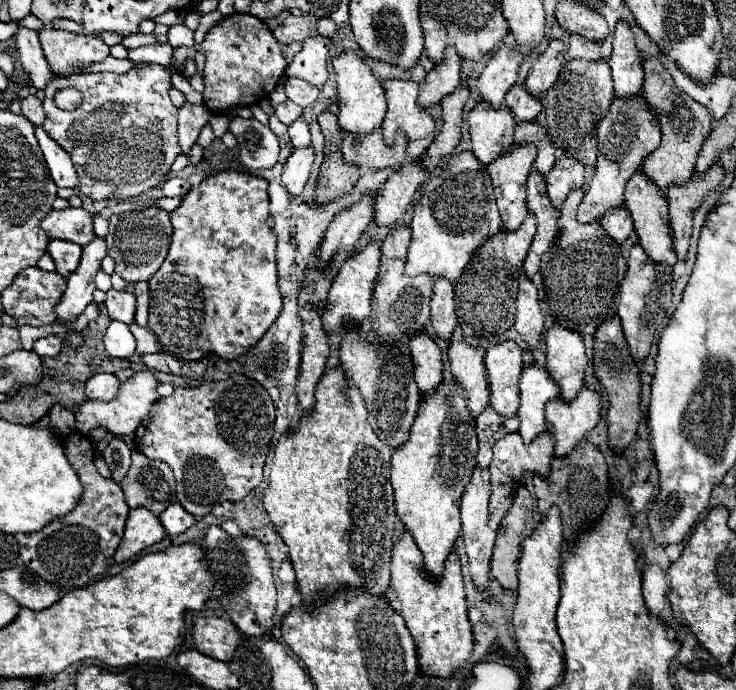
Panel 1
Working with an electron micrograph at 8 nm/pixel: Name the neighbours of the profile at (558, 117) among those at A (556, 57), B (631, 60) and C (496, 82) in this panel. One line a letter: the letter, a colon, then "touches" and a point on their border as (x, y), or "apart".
A: touches (554, 81)
B: touches (611, 78)
C: apart

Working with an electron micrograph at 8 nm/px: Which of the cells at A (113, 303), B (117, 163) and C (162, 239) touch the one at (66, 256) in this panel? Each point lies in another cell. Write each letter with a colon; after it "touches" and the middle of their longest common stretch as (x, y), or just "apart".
A: apart
B: apart
C: apart

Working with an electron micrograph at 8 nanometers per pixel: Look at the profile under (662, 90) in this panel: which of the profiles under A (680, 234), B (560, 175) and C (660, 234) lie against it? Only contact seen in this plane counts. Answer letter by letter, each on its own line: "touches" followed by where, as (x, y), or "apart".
A: touches (680, 185)
B: apart
C: touches (651, 182)

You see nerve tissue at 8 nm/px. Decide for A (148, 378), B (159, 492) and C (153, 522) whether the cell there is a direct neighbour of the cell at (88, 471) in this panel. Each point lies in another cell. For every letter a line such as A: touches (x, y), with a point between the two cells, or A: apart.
A: touches (81, 432)
B: touches (124, 495)
C: touches (122, 536)

